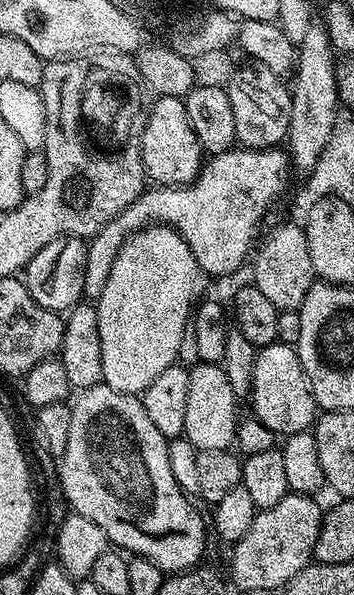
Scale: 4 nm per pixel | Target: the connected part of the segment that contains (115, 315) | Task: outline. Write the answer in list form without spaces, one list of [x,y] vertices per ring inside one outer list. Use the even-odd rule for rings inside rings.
[[[153,222],[139,229],[121,247],[115,266],[111,266],[111,274],[107,274],[107,286],[103,286],[103,294],[95,302],[99,314],[99,342],[103,346],[103,383],[111,386],[111,390],[144,394],[147,386],[178,359],[195,308],[193,295],[197,292],[197,276],[197,259],[191,246],[164,222]]]

